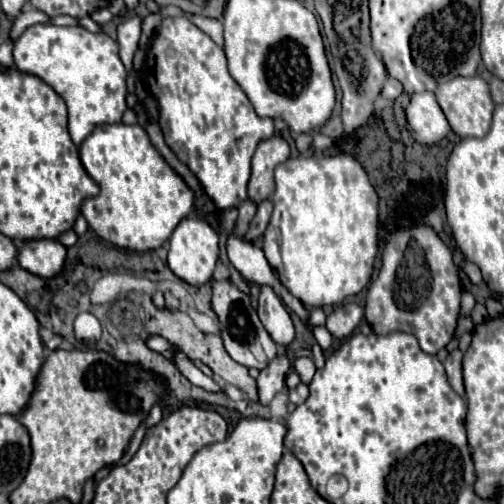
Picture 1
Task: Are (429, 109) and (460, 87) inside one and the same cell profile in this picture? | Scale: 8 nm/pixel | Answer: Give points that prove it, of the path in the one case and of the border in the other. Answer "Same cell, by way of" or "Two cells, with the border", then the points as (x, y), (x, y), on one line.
Two cells, with the border (434, 91), (438, 105), (442, 108), (450, 124), (451, 133)

